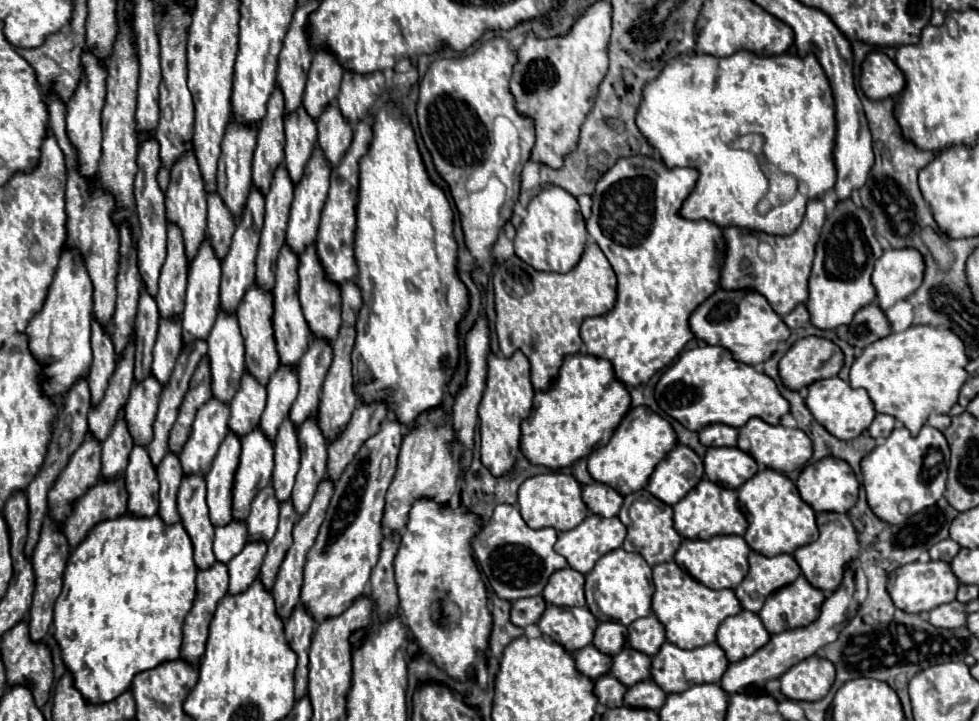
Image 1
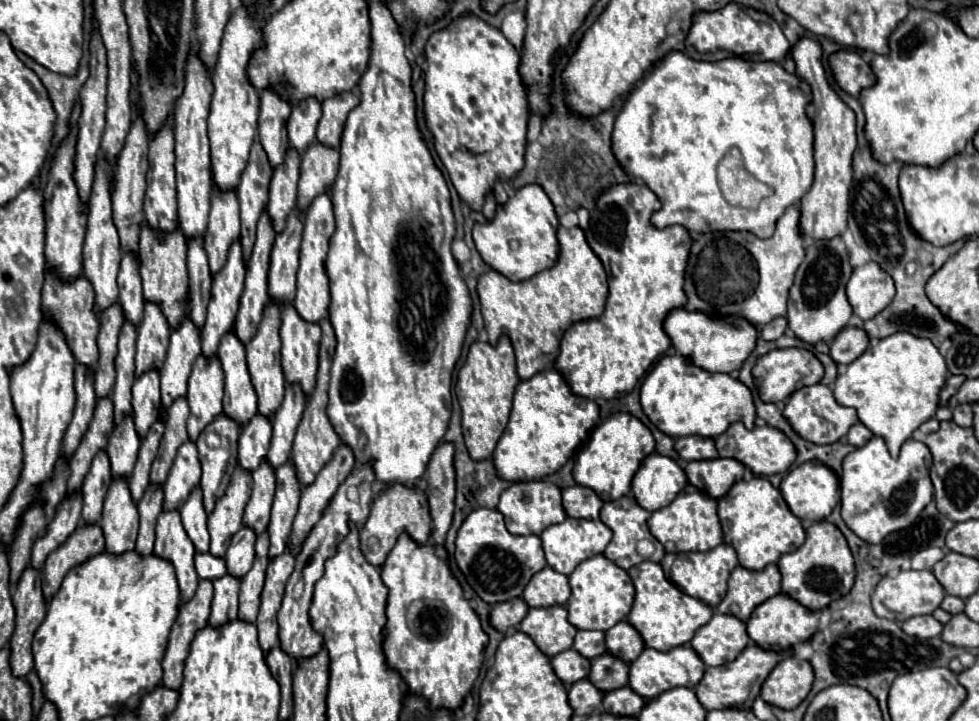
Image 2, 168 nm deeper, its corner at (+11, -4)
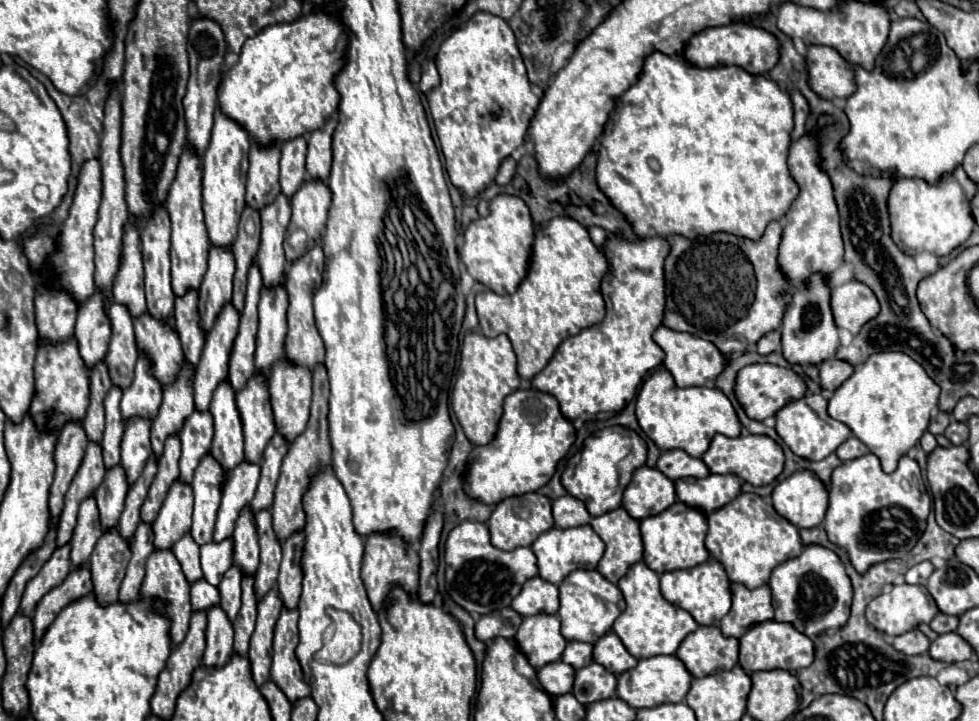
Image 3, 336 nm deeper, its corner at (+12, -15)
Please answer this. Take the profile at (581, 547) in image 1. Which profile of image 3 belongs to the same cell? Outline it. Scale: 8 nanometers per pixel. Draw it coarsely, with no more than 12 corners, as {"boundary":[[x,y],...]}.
{"boundary":[[588,524],[550,528],[532,544],[538,576],[556,586],[594,570],[606,546]]}

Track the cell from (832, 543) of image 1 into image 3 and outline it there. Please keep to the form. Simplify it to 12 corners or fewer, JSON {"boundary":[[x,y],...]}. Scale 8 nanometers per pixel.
{"boundary":[[830,548],[776,566],[774,620],[806,636],[840,628],[852,582]]}

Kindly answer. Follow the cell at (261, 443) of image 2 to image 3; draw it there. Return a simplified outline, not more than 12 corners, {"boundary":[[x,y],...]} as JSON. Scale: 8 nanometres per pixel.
{"boundary":[[260,464],[230,472],[214,530],[232,536],[242,506],[254,498]]}

